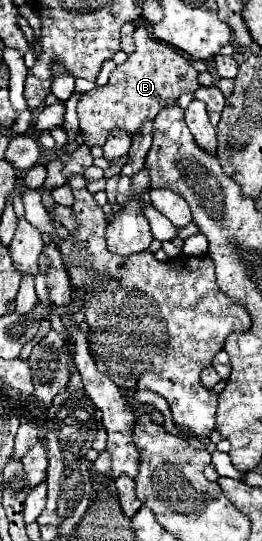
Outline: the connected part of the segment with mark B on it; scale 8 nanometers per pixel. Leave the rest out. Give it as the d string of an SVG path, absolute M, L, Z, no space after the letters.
M137 27L137 49L123 65L115 67L109 83L103 89L83 93L77 103L85 145L103 145L109 131L115 127L137 135L143 123L157 117L161 107L173 105L181 93L195 93L199 89L197 79L199 71L193 69L193 65L183 55L179 55L167 43L155 39L149 33L149 27Z

